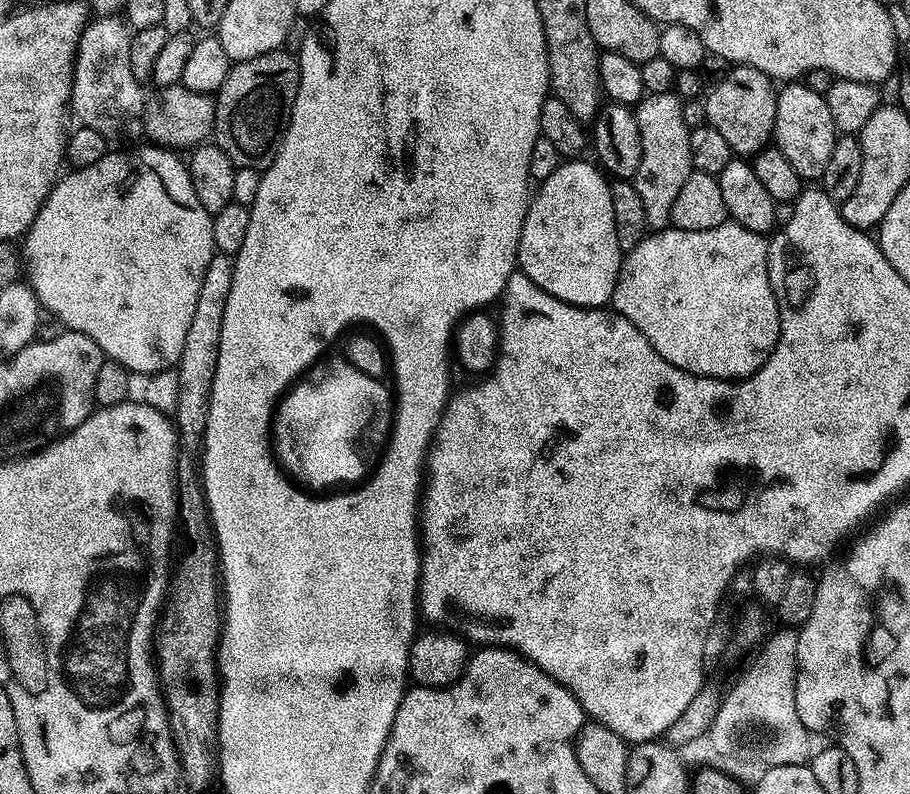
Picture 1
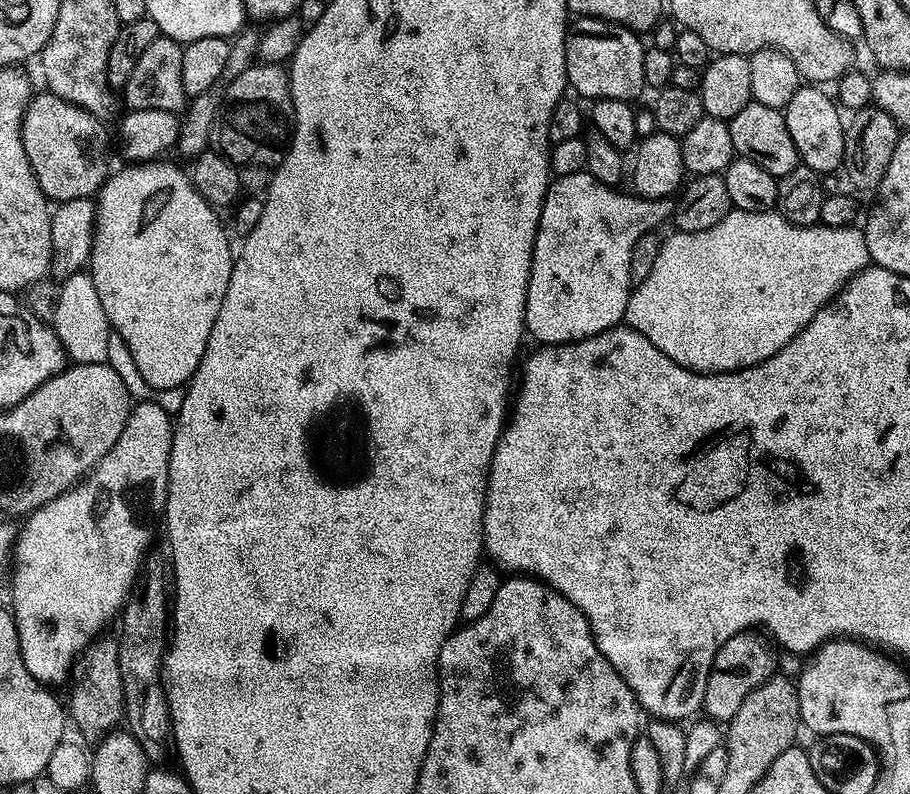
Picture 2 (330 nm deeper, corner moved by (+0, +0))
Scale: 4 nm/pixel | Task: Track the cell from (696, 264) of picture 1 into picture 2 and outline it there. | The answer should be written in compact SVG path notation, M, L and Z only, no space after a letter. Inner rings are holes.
M733 210L722 218L710 230L698 230L697 232L677 232L671 233L669 240L665 239L658 250L658 258L654 261L654 270L650 270L650 275L639 281L631 289L628 305L624 311L624 320L627 327L632 328L638 334L642 334L666 358L670 358L674 363L680 364L684 368L689 368L692 372L702 372L705 374L715 374L718 372L739 372L742 368L749 368L755 364L761 364L764 360L769 360L774 354L786 346L801 330L808 325L818 314L818 310L823 308L829 300L858 272L869 267L868 247L863 231L859 227L849 226L845 228L829 228L825 226L800 227L788 220L787 216L779 211L771 212L742 212Z

